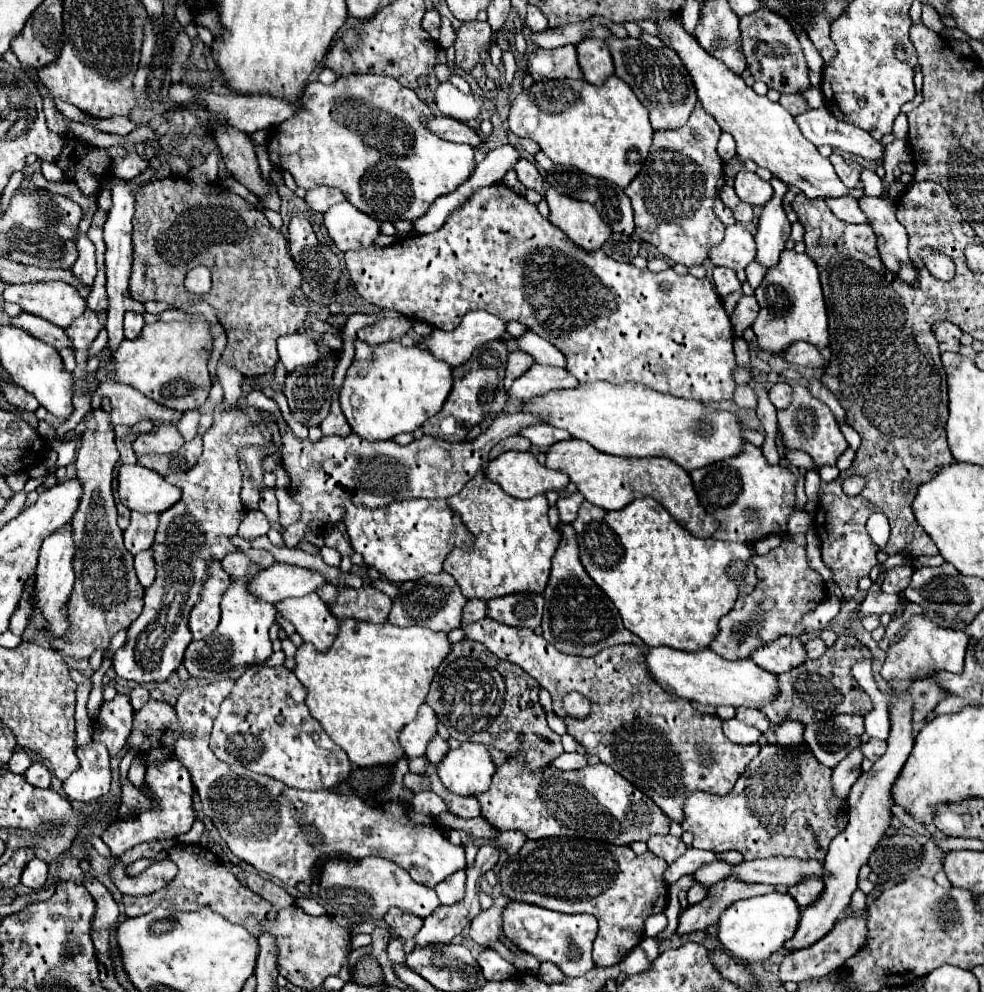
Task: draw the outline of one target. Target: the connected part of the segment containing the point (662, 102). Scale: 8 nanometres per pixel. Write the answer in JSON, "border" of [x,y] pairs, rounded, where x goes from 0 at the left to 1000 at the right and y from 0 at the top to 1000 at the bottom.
{"border":[[[623,37],[623,39],[617,39],[617,45],[623,55],[625,76],[633,80],[643,90],[647,100],[655,106],[662,118],[662,128],[664,130],[694,128],[708,104],[708,94],[690,55],[680,47],[666,49],[643,37],[635,37],[635,39]]]}

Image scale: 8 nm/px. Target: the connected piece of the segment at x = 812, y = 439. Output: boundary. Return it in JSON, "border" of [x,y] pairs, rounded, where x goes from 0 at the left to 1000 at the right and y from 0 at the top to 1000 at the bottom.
{"border":[[[816,388],[806,390],[806,404],[800,412],[790,414],[790,424],[792,424],[792,439],[794,439],[798,453],[818,455],[820,459],[824,459],[824,463],[830,467],[830,471],[836,471],[836,469],[849,471],[851,463],[863,451],[853,432],[853,426],[849,424],[847,416],[842,414],[842,410],[836,404],[832,404],[830,400],[826,400],[826,396]]]}

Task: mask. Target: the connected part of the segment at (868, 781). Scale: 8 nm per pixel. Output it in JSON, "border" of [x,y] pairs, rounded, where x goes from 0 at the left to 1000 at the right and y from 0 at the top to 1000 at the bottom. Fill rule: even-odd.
{"border":[[[908,703],[908,713],[905,713],[905,741],[901,745],[901,759],[897,763],[893,763],[883,779],[875,779],[875,783],[871,785],[871,789],[865,795],[863,801],[863,830],[857,836],[855,842],[851,842],[845,852],[842,852],[842,860],[838,864],[838,896],[832,902],[832,906],[828,910],[824,910],[822,914],[818,914],[814,918],[814,928],[812,934],[806,943],[804,949],[798,951],[800,957],[808,959],[808,957],[816,957],[826,953],[828,949],[832,949],[842,936],[847,936],[849,928],[853,926],[853,922],[861,916],[867,898],[871,896],[871,882],[873,876],[877,872],[881,872],[883,862],[887,860],[889,852],[893,850],[895,842],[901,838],[903,828],[908,824],[905,820],[905,811],[908,807],[908,789],[912,787],[922,763],[926,761],[928,755],[928,741],[926,741],[926,711],[924,711],[924,703]]]}

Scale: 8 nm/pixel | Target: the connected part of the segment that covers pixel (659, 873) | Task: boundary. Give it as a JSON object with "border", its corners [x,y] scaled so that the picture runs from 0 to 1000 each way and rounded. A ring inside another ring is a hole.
{"border":[[[562,844],[536,848],[527,860],[511,870],[507,890],[511,902],[519,908],[556,910],[558,916],[570,920],[603,920],[609,928],[603,969],[607,975],[619,975],[650,951],[655,926],[678,914],[676,876],[678,870],[664,860],[645,862],[639,854],[621,850]]]}

